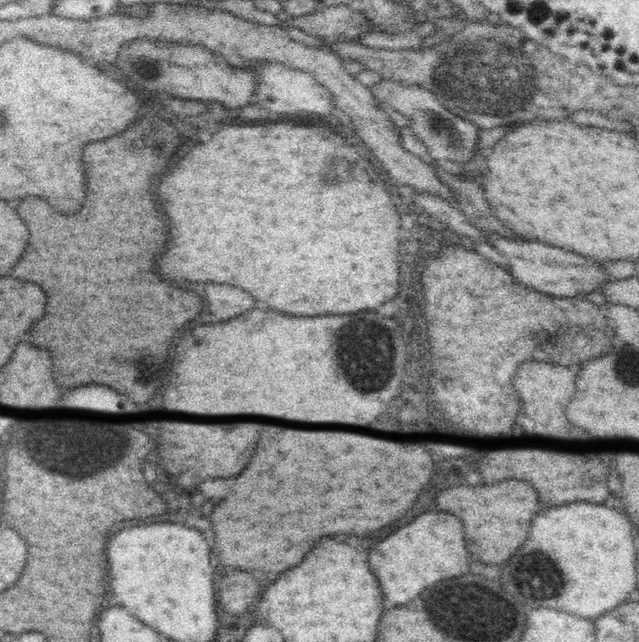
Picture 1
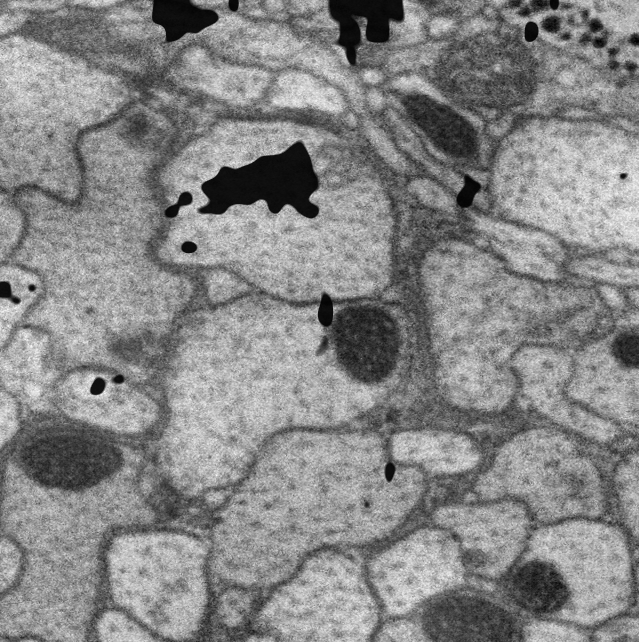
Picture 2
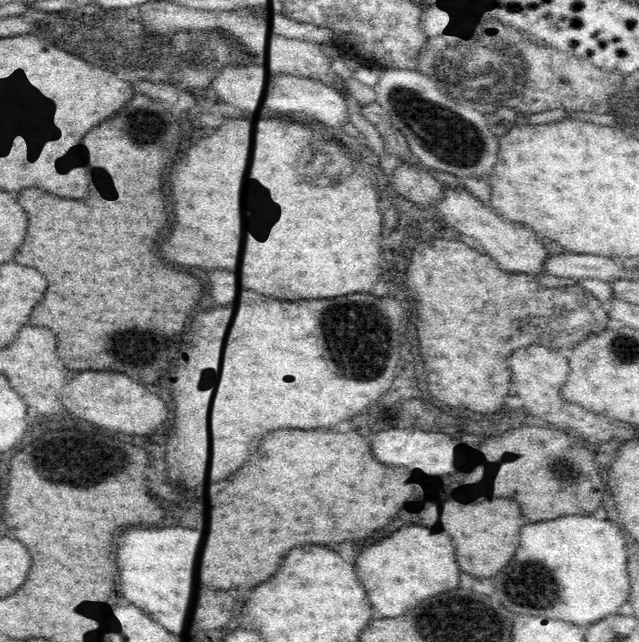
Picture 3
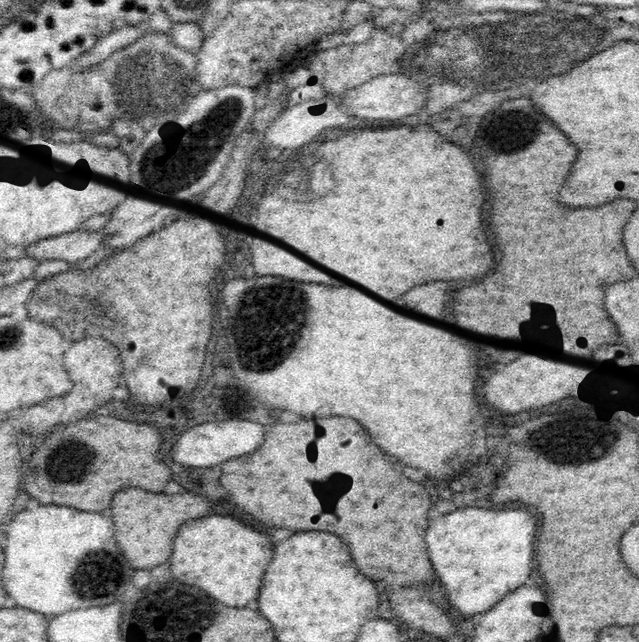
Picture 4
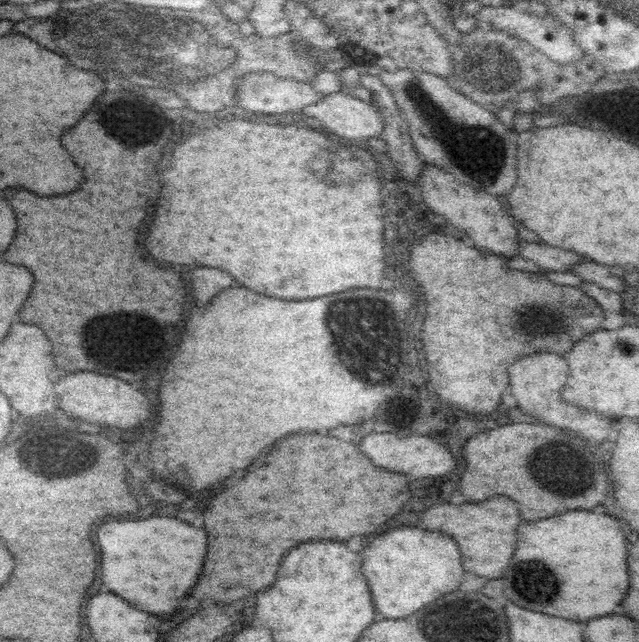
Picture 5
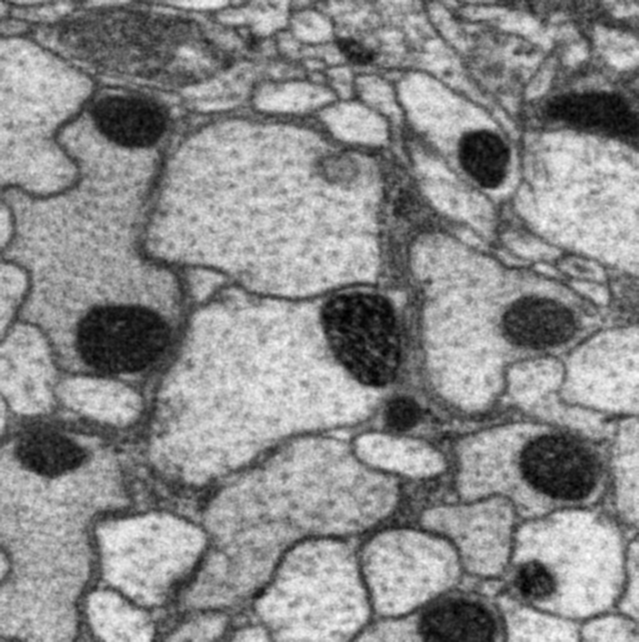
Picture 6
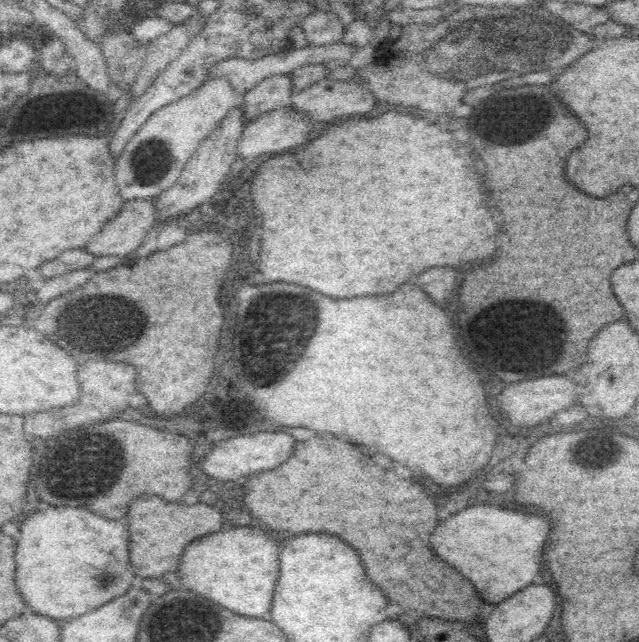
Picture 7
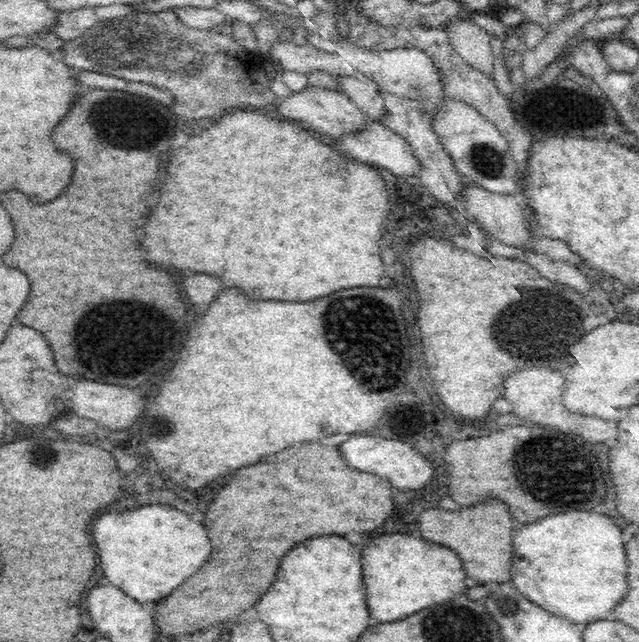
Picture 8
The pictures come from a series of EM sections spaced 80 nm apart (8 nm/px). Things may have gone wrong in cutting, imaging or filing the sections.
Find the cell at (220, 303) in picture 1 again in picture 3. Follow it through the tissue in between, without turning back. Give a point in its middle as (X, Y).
(228, 287)

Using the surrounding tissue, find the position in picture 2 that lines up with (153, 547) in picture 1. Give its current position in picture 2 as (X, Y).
(153, 557)

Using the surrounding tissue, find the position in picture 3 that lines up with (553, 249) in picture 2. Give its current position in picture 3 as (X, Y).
(549, 249)

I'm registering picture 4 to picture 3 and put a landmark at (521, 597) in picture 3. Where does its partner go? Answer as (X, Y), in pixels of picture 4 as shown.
(107, 589)

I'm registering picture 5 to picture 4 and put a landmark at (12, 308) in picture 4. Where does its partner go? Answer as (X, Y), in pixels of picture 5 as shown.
(622, 320)

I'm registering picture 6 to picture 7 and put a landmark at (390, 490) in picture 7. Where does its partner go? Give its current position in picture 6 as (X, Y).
(248, 490)

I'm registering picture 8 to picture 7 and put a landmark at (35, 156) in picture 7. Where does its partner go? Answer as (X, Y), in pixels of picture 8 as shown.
(598, 150)

